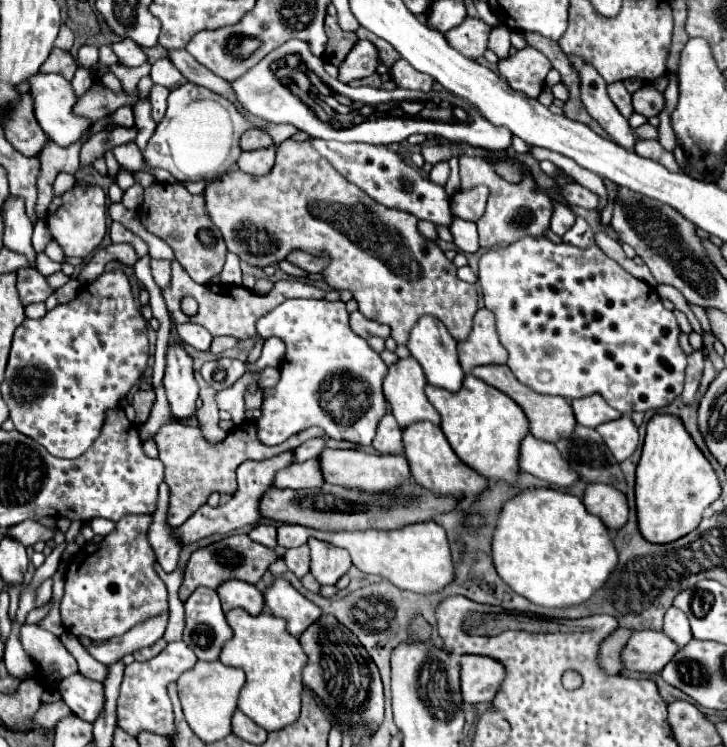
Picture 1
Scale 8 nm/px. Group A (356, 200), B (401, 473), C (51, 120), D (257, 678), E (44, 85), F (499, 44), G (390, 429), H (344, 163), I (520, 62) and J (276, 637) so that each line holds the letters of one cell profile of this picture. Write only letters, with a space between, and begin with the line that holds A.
A
B
C E
D J
F
G
H
I

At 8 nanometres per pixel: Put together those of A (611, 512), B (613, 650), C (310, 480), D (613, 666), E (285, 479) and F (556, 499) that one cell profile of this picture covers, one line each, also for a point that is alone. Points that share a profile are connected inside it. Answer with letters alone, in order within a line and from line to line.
A
B D
C E
F

